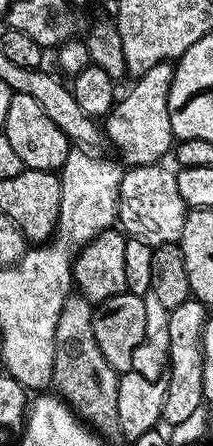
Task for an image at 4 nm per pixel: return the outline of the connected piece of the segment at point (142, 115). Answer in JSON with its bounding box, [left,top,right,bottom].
[104,61,176,166]

